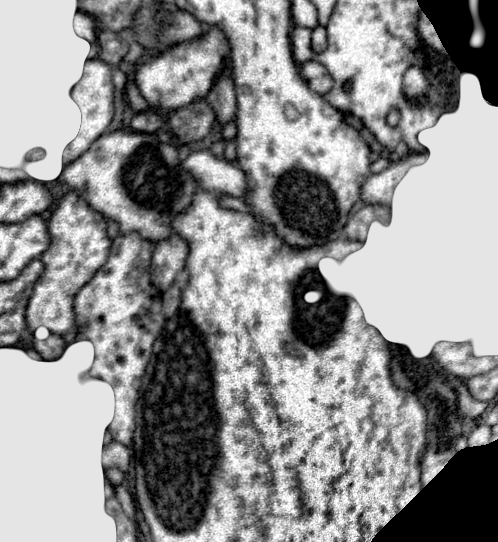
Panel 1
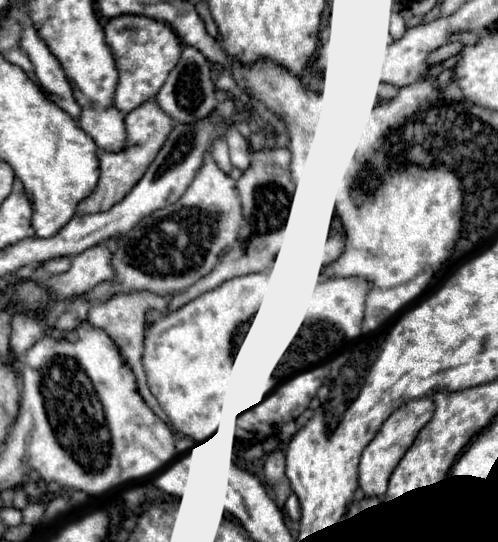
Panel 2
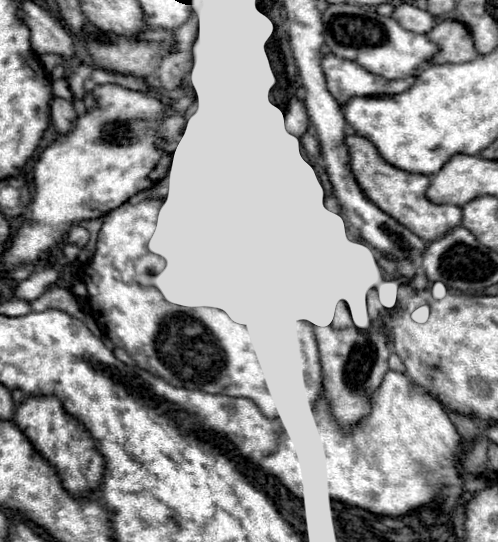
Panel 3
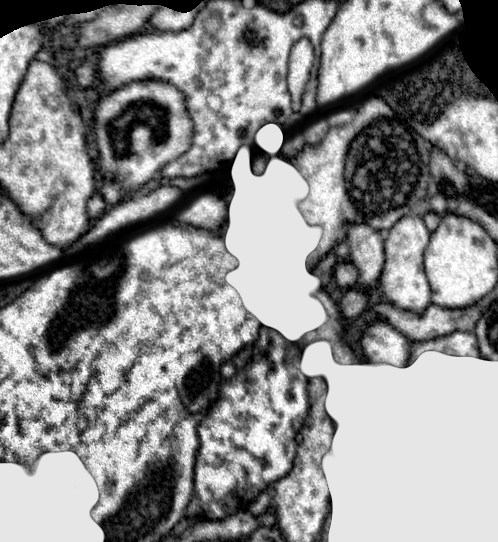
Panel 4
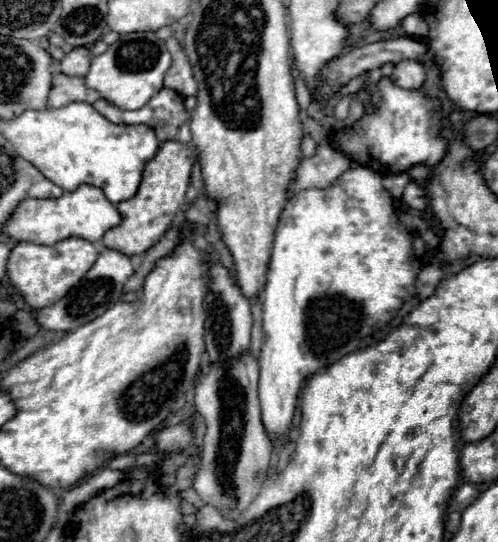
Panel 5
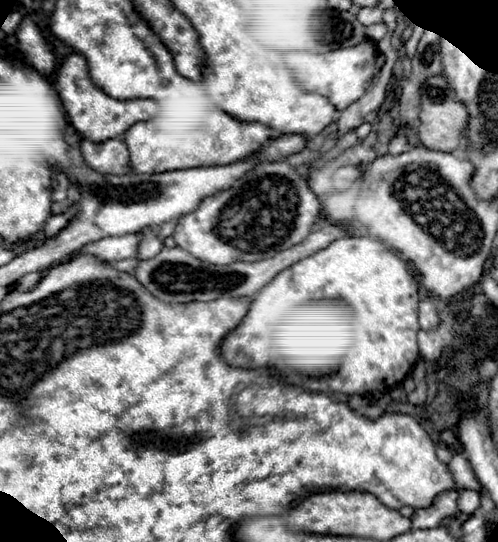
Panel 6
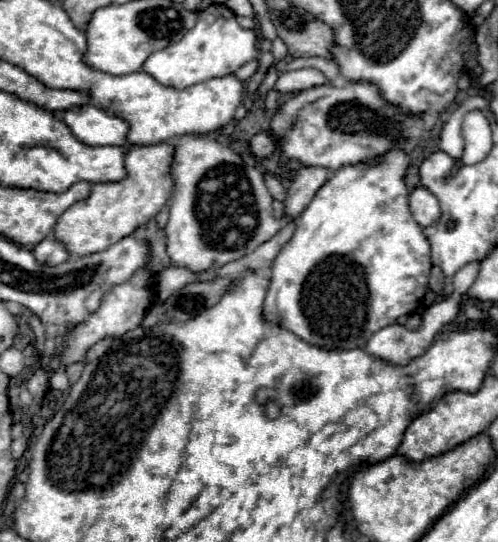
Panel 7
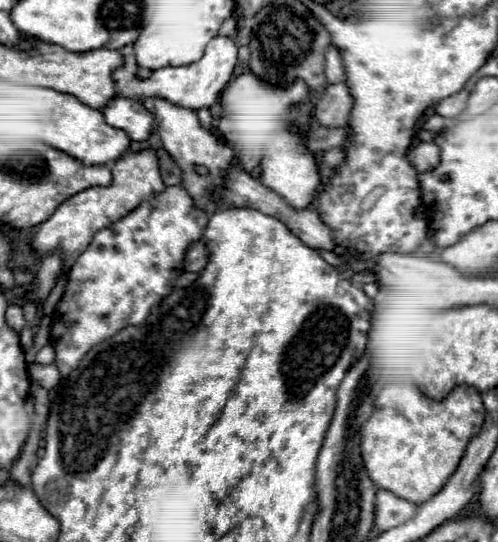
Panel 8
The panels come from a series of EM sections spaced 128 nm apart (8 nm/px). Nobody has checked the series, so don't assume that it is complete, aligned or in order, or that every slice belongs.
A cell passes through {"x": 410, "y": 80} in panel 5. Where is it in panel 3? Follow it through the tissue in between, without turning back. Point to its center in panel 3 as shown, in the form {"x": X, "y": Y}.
{"x": 63, "y": 116}

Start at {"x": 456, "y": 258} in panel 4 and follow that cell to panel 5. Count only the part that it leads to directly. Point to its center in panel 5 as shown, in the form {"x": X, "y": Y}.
{"x": 165, "y": 111}

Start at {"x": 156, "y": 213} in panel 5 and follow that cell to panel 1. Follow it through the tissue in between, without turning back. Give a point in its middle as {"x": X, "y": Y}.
{"x": 78, "y": 251}

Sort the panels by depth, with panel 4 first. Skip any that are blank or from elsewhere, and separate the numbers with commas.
4, 8, 1, 7, 6, 2, 3, 5

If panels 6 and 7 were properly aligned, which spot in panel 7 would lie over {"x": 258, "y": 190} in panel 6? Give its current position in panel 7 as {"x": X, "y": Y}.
{"x": 215, "y": 194}

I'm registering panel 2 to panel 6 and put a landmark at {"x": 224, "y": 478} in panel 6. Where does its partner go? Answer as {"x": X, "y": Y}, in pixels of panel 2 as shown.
{"x": 416, "y": 327}

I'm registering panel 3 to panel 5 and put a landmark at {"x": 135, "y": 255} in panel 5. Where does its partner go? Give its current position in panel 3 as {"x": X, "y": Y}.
{"x": 415, "y": 231}

